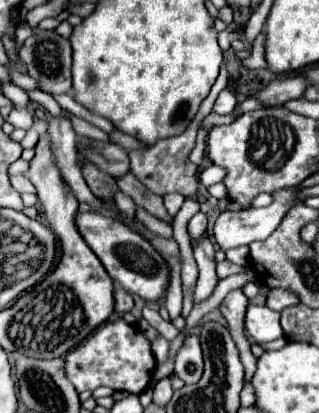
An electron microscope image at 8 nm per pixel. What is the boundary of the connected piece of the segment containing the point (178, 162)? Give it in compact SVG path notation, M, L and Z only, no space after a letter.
M223 63L216 82L207 98L201 103L195 118L187 126L185 134L175 136L175 138L167 138L167 140L159 140L157 144L153 144L149 148L141 148L141 150L131 150L129 152L131 172L147 186L147 190L151 190L153 194L159 194L159 196L165 196L169 192L191 196L191 194L197 192L197 188L199 188L199 172L197 172L197 166L189 160L189 154L191 154L191 150L195 146L195 136L197 136L201 121L211 113L218 95L227 87L228 81L229 74L225 63Z

